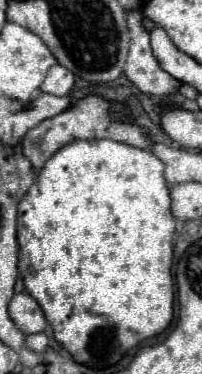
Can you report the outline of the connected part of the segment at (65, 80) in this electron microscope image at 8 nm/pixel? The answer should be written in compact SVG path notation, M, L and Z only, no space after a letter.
M55 64L47 72L47 76L45 76L43 84L39 86L39 90L47 92L47 94L53 94L53 96L65 96L73 88L73 80L75 78L73 78L73 74L67 68Z

